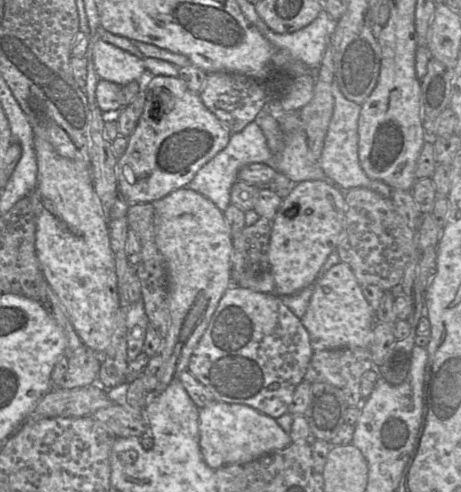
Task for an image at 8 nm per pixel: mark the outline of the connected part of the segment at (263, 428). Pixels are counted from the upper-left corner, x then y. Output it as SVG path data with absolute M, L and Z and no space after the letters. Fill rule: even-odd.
M213 401L199 410L199 445L205 463L213 470L229 464L244 464L279 451L292 442L276 419L238 403Z

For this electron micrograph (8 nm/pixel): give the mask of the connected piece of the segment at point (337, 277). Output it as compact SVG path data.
M339 262L316 284L301 322L309 333L311 348L317 352L340 348L370 348L374 326L378 321L353 271L346 263Z

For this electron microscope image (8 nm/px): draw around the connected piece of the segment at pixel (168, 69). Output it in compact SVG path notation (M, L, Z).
M104 40L94 43L93 64L101 80L121 86L132 81L144 81L148 76L177 77L181 68L153 57L138 58Z

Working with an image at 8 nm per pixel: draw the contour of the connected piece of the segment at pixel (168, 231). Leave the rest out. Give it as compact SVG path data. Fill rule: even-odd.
M187 187L152 202L156 244L168 274L170 328L164 340L164 373L156 393L187 370L190 357L206 331L224 293L232 285L233 243L223 212L208 198Z

